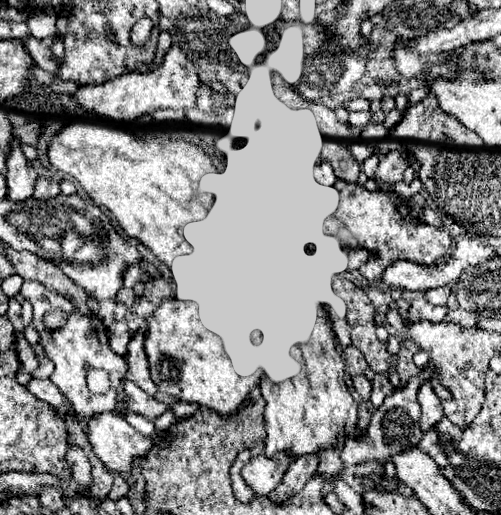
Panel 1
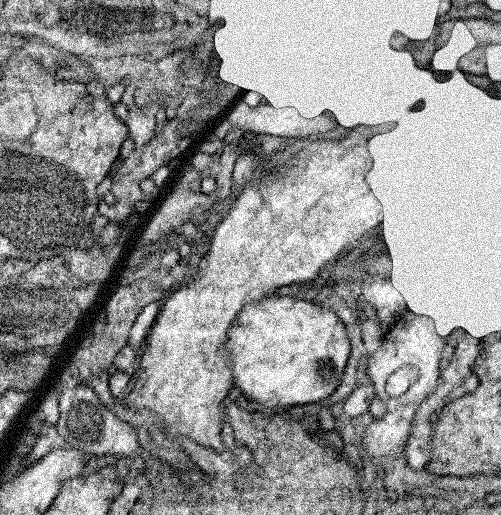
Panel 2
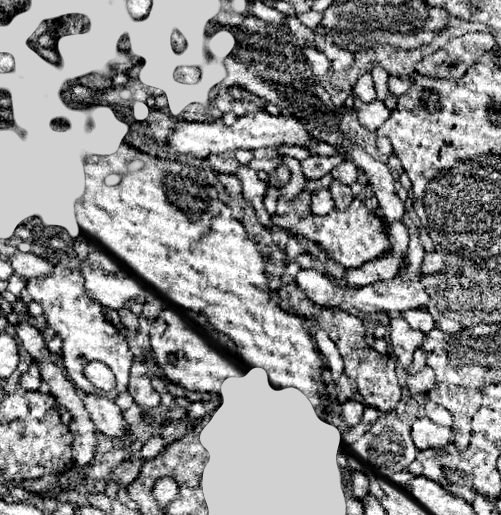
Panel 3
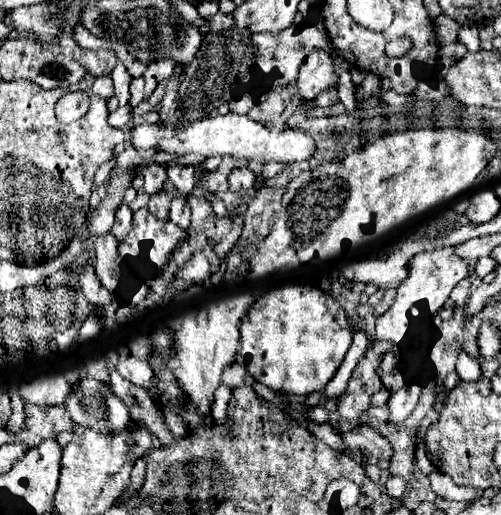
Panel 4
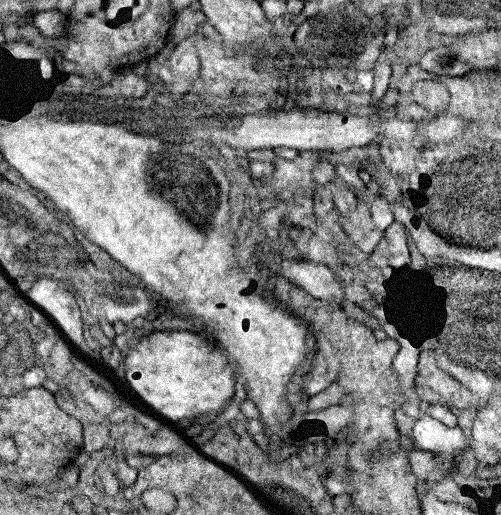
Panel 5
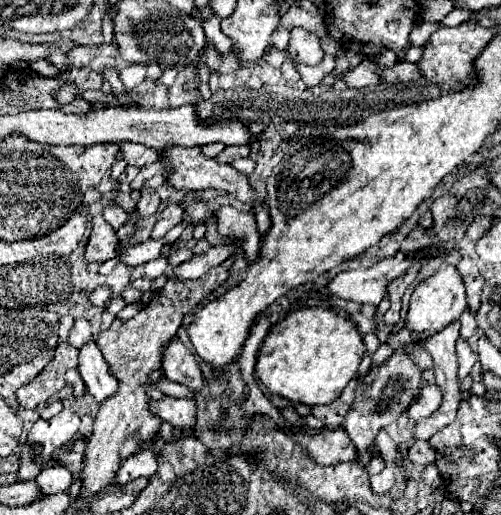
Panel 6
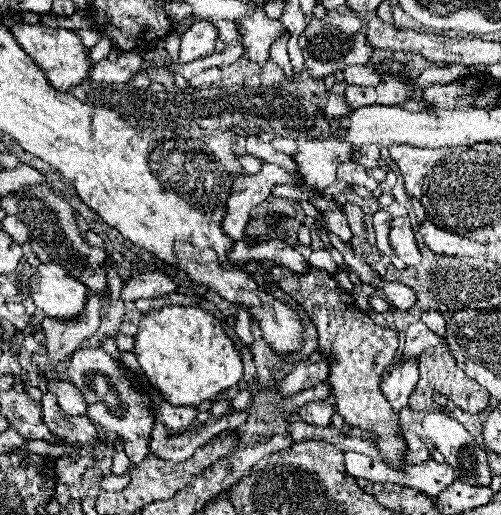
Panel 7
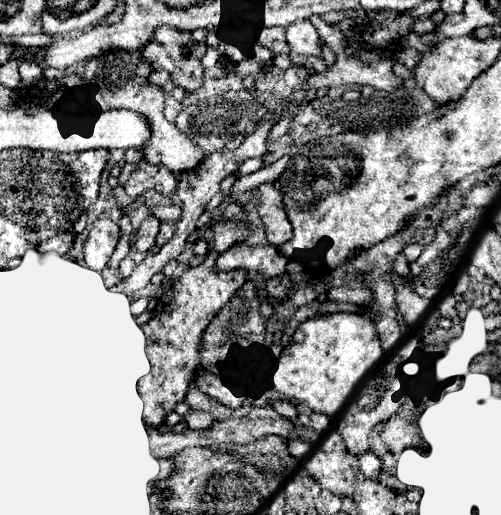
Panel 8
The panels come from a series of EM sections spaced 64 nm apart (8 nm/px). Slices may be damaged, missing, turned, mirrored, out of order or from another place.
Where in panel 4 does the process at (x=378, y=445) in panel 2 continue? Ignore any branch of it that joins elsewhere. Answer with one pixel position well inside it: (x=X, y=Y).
(x=401, y=403)

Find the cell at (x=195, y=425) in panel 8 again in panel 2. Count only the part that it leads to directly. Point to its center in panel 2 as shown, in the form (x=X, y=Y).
(x=117, y=382)

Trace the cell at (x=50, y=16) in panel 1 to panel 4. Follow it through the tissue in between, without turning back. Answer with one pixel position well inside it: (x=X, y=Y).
(x=468, y=35)

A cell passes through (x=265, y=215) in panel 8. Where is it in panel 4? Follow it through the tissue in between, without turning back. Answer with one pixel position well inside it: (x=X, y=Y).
(x=216, y=183)

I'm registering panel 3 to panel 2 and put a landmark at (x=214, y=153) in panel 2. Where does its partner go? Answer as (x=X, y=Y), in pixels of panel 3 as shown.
(x=264, y=170)

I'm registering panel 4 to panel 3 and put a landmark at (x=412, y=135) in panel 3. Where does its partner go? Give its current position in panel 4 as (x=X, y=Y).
(x=87, y=139)

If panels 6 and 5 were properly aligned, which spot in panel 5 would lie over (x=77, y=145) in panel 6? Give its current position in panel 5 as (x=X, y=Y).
(x=420, y=149)

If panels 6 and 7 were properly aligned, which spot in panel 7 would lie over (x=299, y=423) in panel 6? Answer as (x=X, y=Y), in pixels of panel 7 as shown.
(x=201, y=423)

